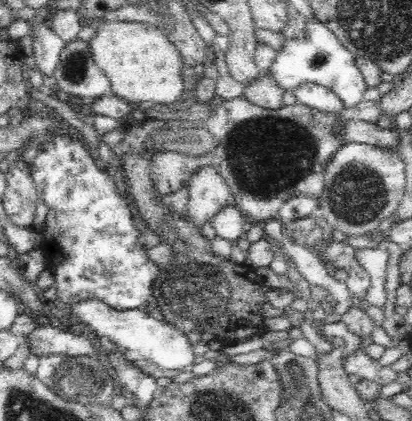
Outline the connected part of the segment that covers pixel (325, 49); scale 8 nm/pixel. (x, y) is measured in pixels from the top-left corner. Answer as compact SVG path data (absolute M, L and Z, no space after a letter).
M308 22L304 38L286 40L282 50L278 50L270 70L274 74L273 82L281 90L296 90L314 83L333 90L345 108L354 108L356 104L365 102L362 95L366 90L366 82L354 62L353 52L346 50L340 39L322 22Z

